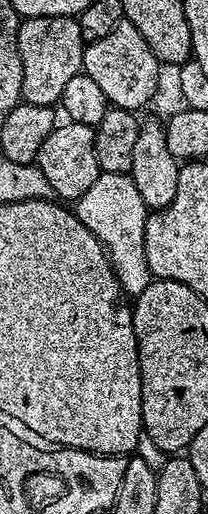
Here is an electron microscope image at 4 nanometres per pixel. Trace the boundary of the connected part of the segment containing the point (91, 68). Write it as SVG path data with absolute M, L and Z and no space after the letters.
M122 20L101 40L86 43L82 73L93 76L112 107L139 112L142 106L152 105L159 65L159 58L153 56L149 44L145 44L145 36L141 36L131 22Z

